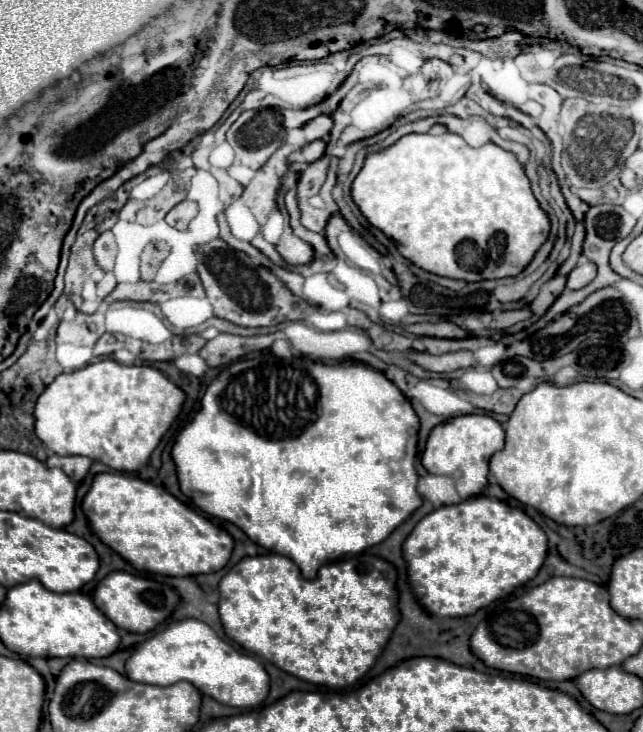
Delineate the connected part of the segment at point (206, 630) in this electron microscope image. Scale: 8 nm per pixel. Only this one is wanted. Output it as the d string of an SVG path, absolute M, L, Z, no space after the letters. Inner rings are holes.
M184 618L168 624L152 638L136 646L132 656L126 660L126 678L142 684L170 686L180 680L192 682L202 694L234 708L254 708L268 696L270 678L262 662L250 654L238 652L234 646L218 638L218 634L196 618Z

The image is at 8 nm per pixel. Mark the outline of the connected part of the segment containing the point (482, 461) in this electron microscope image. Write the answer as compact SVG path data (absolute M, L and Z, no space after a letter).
M466 414L450 418L448 422L438 424L426 442L426 454L422 454L422 466L426 460L426 470L430 474L440 476L452 476L454 472L460 472L460 478L456 480L456 490L460 498L478 496L484 492L488 484L488 460L494 452L504 448L504 430L498 420L486 414Z

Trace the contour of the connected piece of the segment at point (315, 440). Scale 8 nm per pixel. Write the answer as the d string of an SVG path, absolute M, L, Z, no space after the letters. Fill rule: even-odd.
M266 356L266 358L260 358L260 360L258 360L258 358L254 358L254 360L240 360L240 362L232 362L230 366L226 366L226 368L208 384L208 388L206 388L206 392L204 392L204 396L202 396L202 400L200 400L200 410L194 414L194 418L192 418L192 420L182 428L182 432L178 434L178 438L176 438L174 446L172 446L172 460L174 460L174 464L176 464L176 474L178 474L180 490L182 490L202 512L206 512L206 514L210 514L210 516L216 516L216 518L220 518L220 520L226 520L226 522L236 524L236 526L238 526L252 542L256 542L258 546L264 546L264 548L268 548L270 552L284 554L286 558L292 558L292 560L300 566L304 578L316 578L316 572L318 572L318 568L320 568L322 564L332 562L332 560L338 560L338 558L342 558L342 556L346 556L346 554L358 554L358 552L362 552L362 550L366 550L366 548L370 548L370 546L374 546L374 544L380 544L396 526L400 526L400 524L422 504L422 496L420 496L418 490L416 490L418 474L416 474L416 470L414 470L414 458L416 458L416 442L418 442L418 428L420 428L420 422L418 422L418 416L416 416L416 412L414 412L410 400L408 400L380 370L374 370L372 366L368 366L368 364L364 364L364 362L348 360L348 362L340 362L340 364L324 364L324 362L306 360L304 366L302 366L302 360L298 360L298 358L290 358L288 364L286 364L284 360L280 360L280 358L276 358L276 356ZM304 366L306 366L306 372L312 376L312 380L314 380L314 384L316 384L316 406L318 406L318 408L316 408L316 414L304 414Z

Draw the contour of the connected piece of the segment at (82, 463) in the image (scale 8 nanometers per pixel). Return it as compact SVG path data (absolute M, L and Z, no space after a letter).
M52 454L52 456L48 456L46 466L48 468L62 468L72 478L72 482L80 482L86 476L86 472L90 470L92 460L86 458L86 456L58 456L58 454Z

